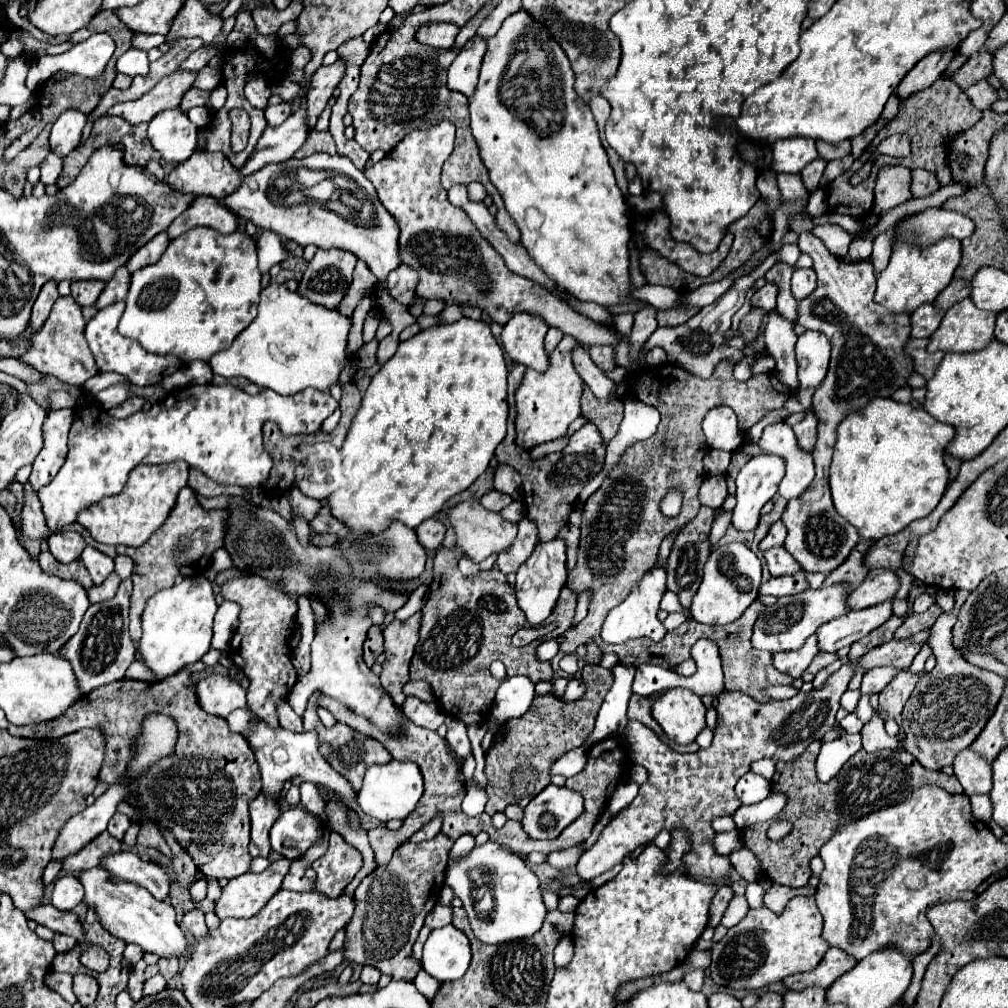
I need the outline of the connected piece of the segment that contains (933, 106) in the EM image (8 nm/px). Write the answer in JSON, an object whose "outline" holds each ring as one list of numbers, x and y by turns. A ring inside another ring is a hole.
{"outline":[[937,79,929,89,919,91,919,97,915,95,901,105,901,113,891,121,891,125,887,125,879,133,877,141,883,141,887,135,891,135,895,131,909,133,913,151,907,157,907,167,927,169,937,175,941,185,949,185,953,181,953,175,949,173,945,145,939,139,947,139,947,135,955,137,957,133,965,133,965,129,971,129,979,119,981,119,981,111,971,103,967,93,963,93,963,91,959,93,959,87,955,85,953,79],[913,105,915,105,915,109,913,109]]}

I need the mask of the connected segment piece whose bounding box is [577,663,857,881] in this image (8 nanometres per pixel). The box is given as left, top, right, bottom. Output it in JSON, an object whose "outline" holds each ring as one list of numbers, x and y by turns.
{"outline":[[845,663,821,687,815,687,809,693,799,691,795,697,785,701,759,703,749,695,723,691,717,697,717,727,713,743,711,747,695,753,677,753,643,723,629,721,621,737,629,749,631,761,647,769,647,781,639,787,639,795,633,799,633,805,617,813,617,817,613,817,613,821,603,829,599,841,581,855,581,861,577,863,579,877,583,881,591,881,593,877,605,873,639,845,651,843,661,829,687,829,693,841,693,849,683,857,687,871,701,879,729,879,729,859,717,855,713,849,715,831,711,829,711,819,733,815,741,807,741,801,735,795,735,783,751,769,753,761,765,757,775,761,795,761,811,741,823,739,835,723,839,697,845,693,855,671,857,669,853,669,851,663]]}

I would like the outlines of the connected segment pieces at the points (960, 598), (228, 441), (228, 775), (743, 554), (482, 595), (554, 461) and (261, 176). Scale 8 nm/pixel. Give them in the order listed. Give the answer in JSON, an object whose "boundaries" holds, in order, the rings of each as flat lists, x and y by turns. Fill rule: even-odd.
{"boundaries":[[[955,591,953,611,943,613,931,627,933,633,929,637,929,647,937,659,937,665,933,671,919,679,901,713,901,729,905,733,907,743,911,743,905,745,905,751,911,753,923,767,935,771,945,765,951,765,955,755,967,749,977,739,977,735,983,731,985,723,993,715,995,705,1001,699,1005,687,1003,677,973,667,951,647,951,627,955,625,957,613,967,597,969,593]],[[207,383,183,389,181,395,175,395,175,407,167,407,167,403,161,401,127,419,115,419,101,409,91,393,71,387,69,395,77,401,69,431,69,455,55,479,37,491,51,531,61,531,75,521,79,511,121,493,129,473,139,463,163,465,185,461,217,483,261,487,271,471,271,455,263,445,263,423,275,421,283,435,315,433,337,409,337,401,331,393,317,389,283,397,271,389,247,395,233,385,217,387]],[[183,669,183,671,167,677,161,683,121,679,121,681,103,685,103,687,91,691,89,695,81,697,75,705,71,705,69,713,63,713,61,717,57,717,53,721,29,725,29,727,9,725,7,731,17,737,39,739,39,737,43,737,43,733,45,733,45,737,61,737,61,735,79,731,83,727,101,729,101,733,105,735,105,763,101,767,99,779,105,781,107,785,113,785,113,783,125,779,129,761,133,759,133,745,141,733,143,719,149,713,173,715,177,729,179,729,175,751,169,757,163,757,161,761,153,763,153,767,149,767,141,777,137,777,137,781,129,783,131,793,125,799,125,803,139,809,149,821,157,823,159,827,169,829,173,833,175,841,179,841,179,845,193,857,195,867,203,875,207,875,211,879,233,879,233,877,239,877,249,871,251,855,247,851,247,845,249,845,249,809,247,807,249,807,249,799,253,799,261,789,261,775,259,775,257,761,255,761,253,751,249,749,247,741,239,735,233,735,229,731,225,719,205,713,199,707,193,689,195,689,195,683,193,683,193,673,189,669]],[[743,543,721,545,711,551,705,563,703,581,699,585,697,595,693,597,689,615,691,619,703,625,727,625,739,619,745,613,745,609,757,599,759,583,761,583,761,561,757,559,757,555]],[[441,547,435,555,435,569,433,569,433,581,429,585,429,597,427,603,421,609,421,629,419,629,419,645,415,649,415,655,411,659,411,679,413,681,427,681,433,689,433,695,437,699,437,703,441,705,441,709,451,715,451,717,459,717,463,723,467,725,479,725,485,723,489,717,489,709,495,697,495,691,499,687,499,681,491,677,489,673,489,665,493,661,503,661,503,665,507,667,507,677,511,675,525,675,529,677,533,683,539,681,551,681,553,679,553,669,549,661,541,661,537,659,535,653,538,642,534,641,529,647,513,647,511,645,511,637,515,635,517,629,529,627,529,623,525,623,525,615,521,615,521,609,517,607,515,601,515,591,513,587,509,587,505,583,505,575,493,567,489,571,477,573,477,575,463,575,457,569,457,561,461,559,461,549,445,549],[461,611,471,611,475,613,479,619,461,619]],[[585,423,579,431,575,431,567,443,567,447,559,453,545,455,539,461,531,461,525,449,517,449,513,443,515,431,507,431,505,439,495,449,495,459,499,463,509,463,513,469,519,471,523,479,523,499,527,509,527,519,537,525,537,543,545,543,557,537,559,529,567,523,569,513,573,511,573,503,587,481,591,481,605,463,605,445,595,425]],[[315,153,311,157,305,157,301,161,291,159,285,163,277,163,277,165,265,165,263,169,251,173,249,177,243,179,243,183,239,185,239,189,235,189,229,197,221,199,221,205,229,207,229,211,233,211,241,221,251,221,255,223,259,229,269,229,273,233,277,233,283,239,291,239,301,247,307,245,315,245,319,249,345,249,351,251,353,255,357,255,359,259,363,259,367,263,367,267,371,269,373,275,377,275,379,279,383,279,385,275,389,275,391,271,395,271,401,265,399,253,397,253,397,237,399,237,399,229,397,229,397,221,393,219,393,215,389,215,389,211,381,205,375,187,371,185,371,181,365,177,364,172,355,167,352,161,347,157,341,157,337,153,331,157,327,153],[293,167,304,167,311,170,329,170,335,171,336,174,343,174,359,182,361,189,369,195,369,201,373,207,357,211,357,217,353,219,345,219,333,211,322,211,322,207,315,203,299,203,299,205,277,205,273,199,275,191,279,191,279,175,283,171,289,171]]]}

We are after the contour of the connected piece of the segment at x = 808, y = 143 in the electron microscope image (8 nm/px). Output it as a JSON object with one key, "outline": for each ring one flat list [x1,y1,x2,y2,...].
{"outline":[[789,137,775,141,773,149,773,171,775,173,799,173,807,163,817,159,815,139]]}

